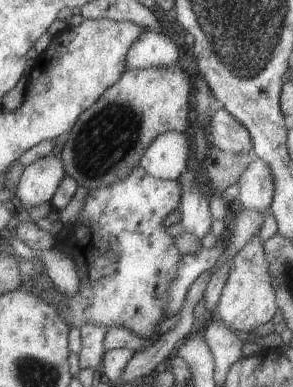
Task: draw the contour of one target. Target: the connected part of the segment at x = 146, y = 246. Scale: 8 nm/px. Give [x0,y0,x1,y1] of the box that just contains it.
[23,167,181,351]

